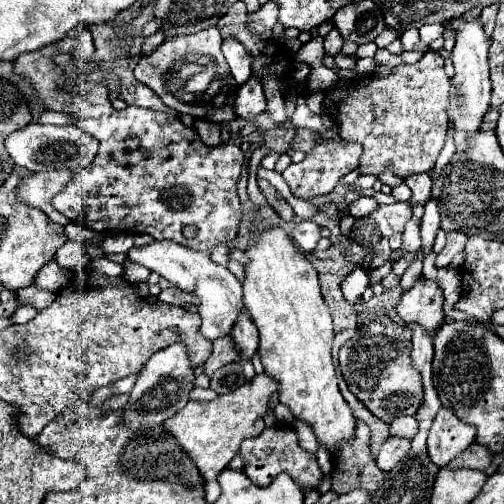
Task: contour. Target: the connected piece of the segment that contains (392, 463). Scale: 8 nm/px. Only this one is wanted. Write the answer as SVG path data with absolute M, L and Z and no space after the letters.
M390 437L378 457L376 457L376 463L382 471L390 471L392 467L396 467L400 461L404 461L404 457L408 457L408 449L410 449L410 441L408 439L402 439L402 437Z

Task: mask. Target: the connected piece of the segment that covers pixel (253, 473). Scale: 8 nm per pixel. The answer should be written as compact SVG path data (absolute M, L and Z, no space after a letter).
M282 425L282 433L280 433L280 427L266 427L258 437L252 437L252 439L246 439L240 447L240 453L244 457L244 473L256 483L256 485L270 485L272 479L278 475L278 473L288 473L290 477L296 479L296 483L306 489L306 487L318 487L320 485L320 479L322 479L322 471L318 469L318 463L316 463L316 457L306 453L300 445L298 445L298 437L296 433L288 427L288 425Z

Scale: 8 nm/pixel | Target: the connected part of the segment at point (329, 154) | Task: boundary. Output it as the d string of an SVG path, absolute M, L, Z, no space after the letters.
M324 139L322 145L316 145L310 153L306 153L304 161L292 163L284 171L284 181L288 184L293 195L298 198L312 199L316 195L328 195L346 173L356 169L360 155L362 155L360 143L350 143L350 141L338 143L332 139Z

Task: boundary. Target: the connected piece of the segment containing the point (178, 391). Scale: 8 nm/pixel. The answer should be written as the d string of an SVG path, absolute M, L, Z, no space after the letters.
M170 345L160 353L154 353L142 367L138 381L130 393L130 401L124 407L124 421L128 427L154 427L170 419L188 403L188 393L194 387L194 369L188 361L188 349L184 345Z

